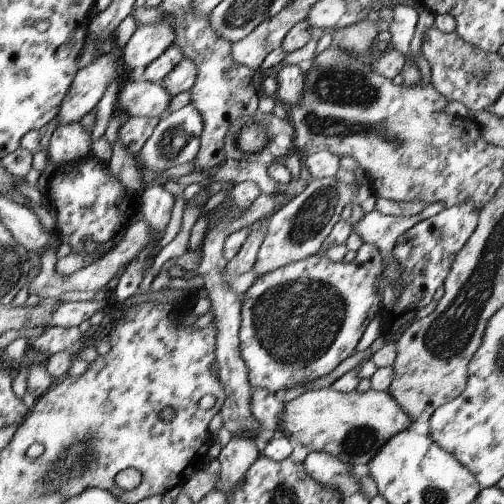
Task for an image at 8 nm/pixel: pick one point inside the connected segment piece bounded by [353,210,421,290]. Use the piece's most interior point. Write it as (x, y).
(382, 231)

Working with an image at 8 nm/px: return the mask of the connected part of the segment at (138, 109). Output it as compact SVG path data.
M143 80L127 82L117 96L117 110L123 118L163 118L171 104L171 94L167 94L161 84L151 84Z

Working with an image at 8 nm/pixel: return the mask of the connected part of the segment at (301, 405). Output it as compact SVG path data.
M321 388L305 392L281 410L281 428L287 440L309 448L309 452L325 452L339 458L347 466L369 464L377 456L379 448L387 444L397 432L409 430L413 424L403 408L387 392L337 392L333 388Z

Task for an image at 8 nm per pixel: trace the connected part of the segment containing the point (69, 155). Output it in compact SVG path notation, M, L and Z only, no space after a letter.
M69 122L53 130L49 140L49 162L55 166L77 162L91 152L91 134L79 124Z

